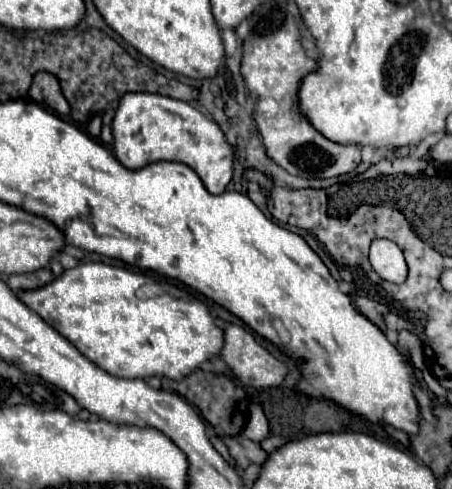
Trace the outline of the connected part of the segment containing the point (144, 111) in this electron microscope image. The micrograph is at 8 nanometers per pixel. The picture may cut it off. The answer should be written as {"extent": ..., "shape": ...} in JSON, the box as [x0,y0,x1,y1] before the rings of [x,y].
{"extent":[113,92,235,194],"shape":[[[129,92],[121,98],[113,118],[113,138],[117,160],[131,170],[159,160],[183,162],[199,174],[211,194],[223,194],[233,180],[235,148],[227,142],[219,124],[189,102],[149,92]]]}

